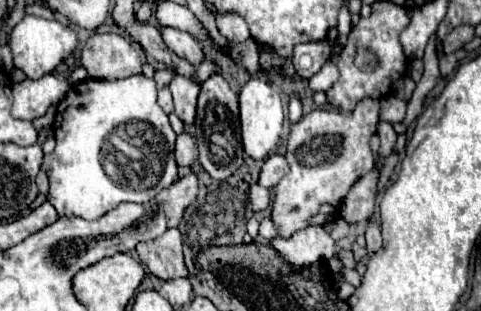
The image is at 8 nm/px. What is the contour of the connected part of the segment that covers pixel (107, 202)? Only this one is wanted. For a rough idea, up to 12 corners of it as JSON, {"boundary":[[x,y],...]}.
{"boundary":[[144,74],[86,78],[44,154],[60,216],[100,218],[178,180]]}

